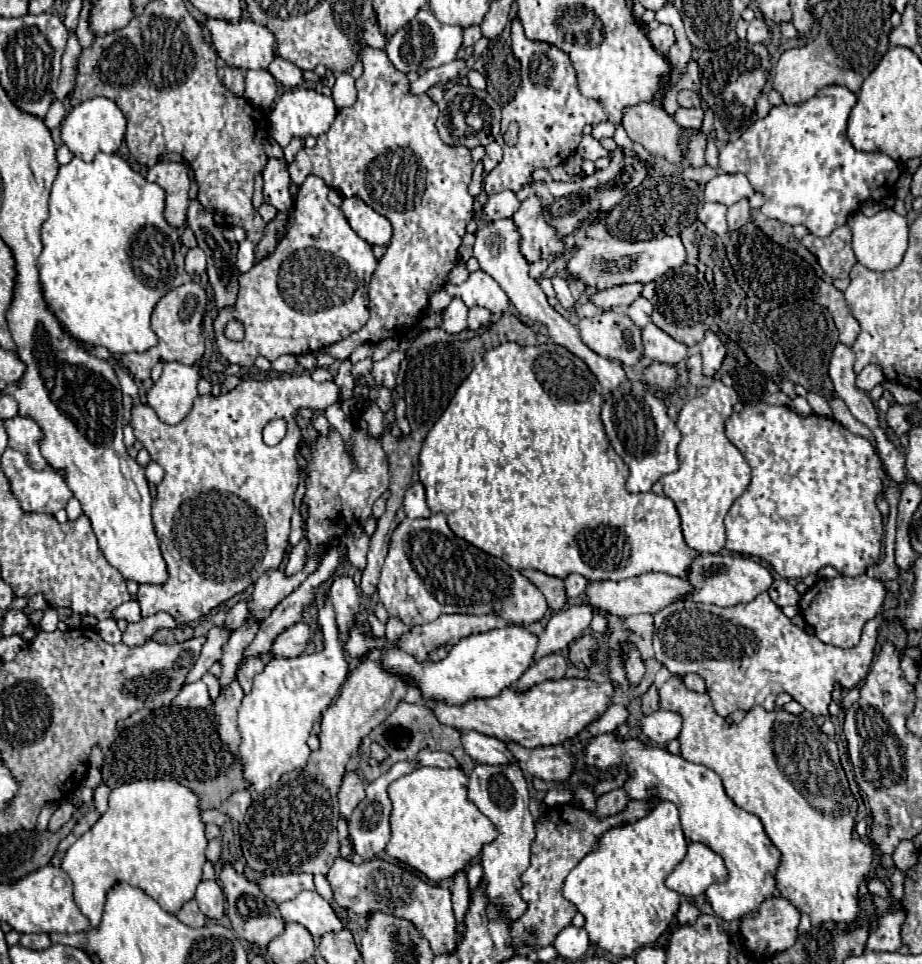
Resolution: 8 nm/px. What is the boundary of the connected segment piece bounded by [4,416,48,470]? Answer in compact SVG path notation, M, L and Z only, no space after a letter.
M16 416L12 420L4 420L6 432L8 432L8 444L20 452L26 454L28 462L38 470L46 468L46 460L42 458L40 450L38 450L38 440L42 436L42 430L38 428L38 424L30 418L22 418Z

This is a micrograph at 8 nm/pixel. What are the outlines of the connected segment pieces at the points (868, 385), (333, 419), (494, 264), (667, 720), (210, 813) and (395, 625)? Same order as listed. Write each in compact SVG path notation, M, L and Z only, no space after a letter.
M870 364L870 366L866 366L858 376L856 376L856 386L860 388L860 390L864 390L864 392L870 392L876 384L880 384L880 382L884 382L884 374L882 374L882 370L878 368L878 366L874 366L874 364Z
M332 404L330 408L326 408L326 418L328 418L328 422L338 430L340 438L344 440L346 448L350 450L350 448L352 448L354 426L352 426L352 420L348 420L348 418L344 416L344 412L340 410L340 404Z
M498 220L498 222L490 222L478 228L476 232L476 244L474 244L474 258L480 264L480 270L484 270L486 274L490 274L500 288L506 292L506 296L510 298L510 302L516 306L516 310L520 312L520 316L526 316L530 320L538 320L542 322L548 332L550 332L550 340L554 344L560 344L564 348L568 348L572 354L576 354L578 358L582 358L586 362L586 366L592 370L592 374L598 378L600 386L604 388L604 392L614 390L620 382L626 380L626 374L622 370L622 366L614 360L606 360L602 356L598 356L596 352L592 352L578 334L578 328L572 326L564 316L560 316L546 300L542 288L536 284L536 280L532 280L528 276L528 262L524 260L524 256L520 254L520 234L516 232L516 226L512 220Z
M658 710L650 716L644 716L644 720L640 722L640 730L660 746L674 740L680 734L680 726L682 718L676 712L666 712L666 710Z
M202 810L202 812L200 812L200 816L202 816L202 822L204 822L204 824L214 822L214 824L222 826L222 824L224 824L224 820L226 820L226 816L224 816L220 810Z
M390 616L388 622L386 622L386 636L388 636L390 640L396 640L396 638L404 636L404 634L410 632L410 630L412 630L412 626L404 624L404 622L402 622L400 618L396 618L396 616Z

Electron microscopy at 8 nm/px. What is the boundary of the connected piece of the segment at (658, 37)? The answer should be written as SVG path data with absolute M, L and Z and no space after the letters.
M660 24L656 30L652 30L652 32L648 34L648 38L650 38L654 50L660 52L660 54L666 54L668 48L670 48L670 46L674 44L674 40L676 40L672 28L668 28L668 26L664 26L664 24Z

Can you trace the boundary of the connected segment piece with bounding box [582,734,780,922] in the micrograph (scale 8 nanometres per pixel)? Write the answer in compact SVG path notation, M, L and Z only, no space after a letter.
M616 734L588 738L582 752L584 764L596 770L624 768L630 778L626 778L622 788L628 792L630 800L648 800L648 810L666 800L676 804L684 836L692 842L706 844L710 850L722 856L728 870L728 880L716 882L706 890L714 912L722 920L730 922L746 912L750 914L764 898L774 896L774 872L780 860L780 852L766 836L762 822L732 802L722 786L720 776L714 770L688 762L682 756L674 756L660 746L648 746L638 738L622 740Z

